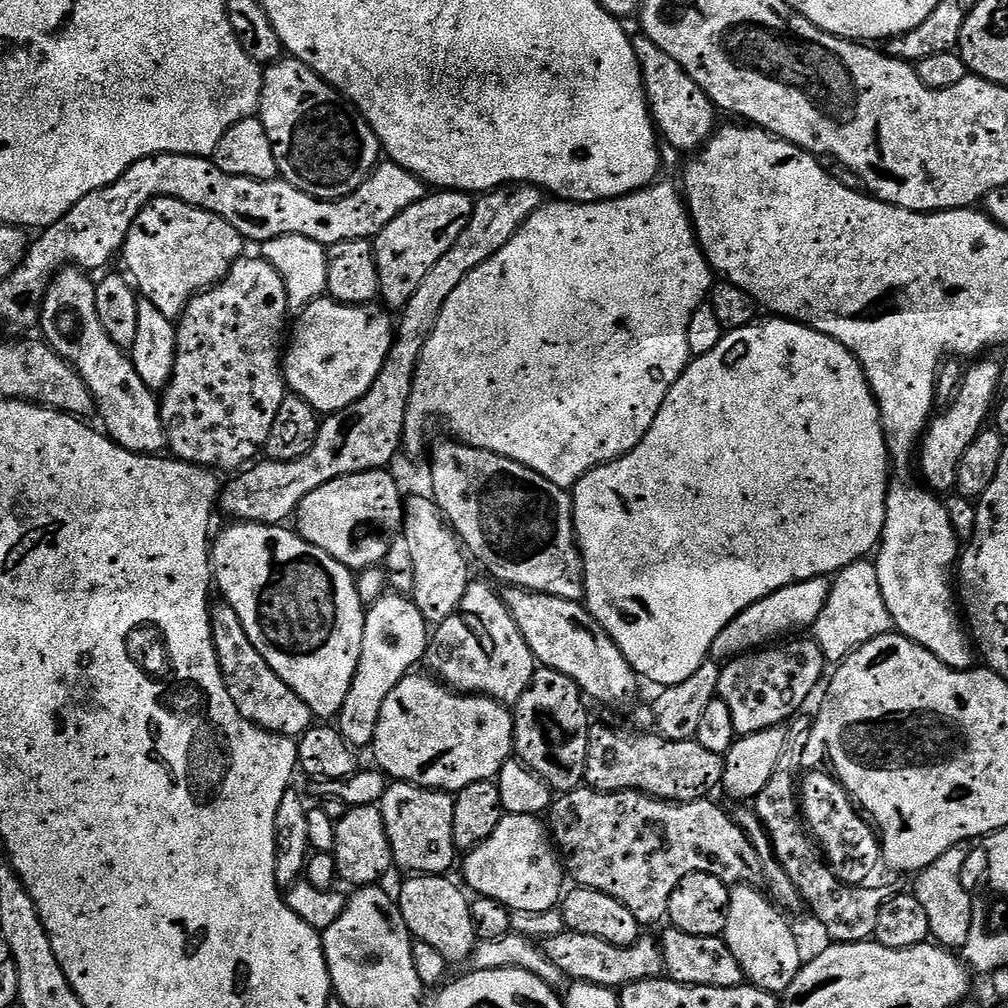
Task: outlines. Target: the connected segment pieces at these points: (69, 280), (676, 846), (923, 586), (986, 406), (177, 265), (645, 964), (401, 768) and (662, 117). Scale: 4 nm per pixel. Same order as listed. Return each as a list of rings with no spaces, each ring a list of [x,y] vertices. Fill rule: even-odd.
[[[69,266],[50,282],[40,307],[39,335],[43,343],[49,344],[86,384],[109,440],[119,448],[141,456],[163,453],[166,441],[160,400],[157,393],[150,391],[142,378],[138,378],[131,355],[119,348],[108,337],[106,330],[102,330],[102,322],[98,322],[96,284],[88,276],[91,275]]]
[[[587,786],[575,788],[573,792],[561,795],[559,799],[553,803],[550,809],[550,817],[552,816],[552,824],[550,820],[550,836],[554,841],[555,847],[558,849],[558,855],[562,861],[562,867],[570,877],[573,885],[589,888],[595,892],[609,896],[621,903],[626,910],[630,910],[630,914],[634,914],[634,918],[638,920],[641,926],[648,924],[656,924],[662,921],[668,915],[668,903],[670,902],[670,894],[674,894],[674,890],[678,886],[678,882],[682,878],[686,878],[692,874],[708,874],[714,878],[718,878],[723,884],[729,886],[752,886],[755,880],[758,880],[758,872],[748,861],[748,856],[753,855],[752,844],[748,840],[748,836],[741,831],[739,824],[731,815],[727,816],[718,805],[712,804],[711,799],[699,800],[694,804],[669,804],[663,800],[654,800],[647,796],[641,795],[640,792],[594,792]]]
[[[893,479],[888,485],[888,495],[884,498],[886,502],[884,535],[874,556],[878,586],[882,586],[882,598],[886,602],[886,610],[899,635],[905,636],[907,640],[914,641],[930,654],[937,656],[947,668],[966,672],[973,667],[974,648],[962,627],[958,604],[954,599],[954,569],[962,552],[962,544],[950,522],[945,501],[933,495],[927,487],[917,484],[911,484],[908,480]]]
[[[987,360],[973,363],[976,365],[965,374],[964,381],[961,382],[960,389],[957,390],[956,397],[952,400],[952,405],[941,416],[936,414],[931,417],[918,445],[918,464],[920,460],[920,472],[925,480],[923,483],[937,493],[948,494],[955,489],[962,454],[966,454],[970,442],[974,442],[980,435],[985,427],[984,419],[987,418],[988,411],[990,411],[990,416],[997,403],[996,391],[1000,388],[1000,368],[994,361]]]
[[[160,196],[134,218],[124,239],[122,257],[139,295],[158,306],[168,320],[175,321],[196,293],[223,280],[234,262],[245,255],[244,247],[244,236],[222,217]]]
[[[563,930],[557,936],[549,936],[543,941],[544,957],[562,970],[569,981],[593,984],[603,988],[619,990],[628,984],[643,980],[658,980],[665,975],[664,956],[655,939],[635,940],[629,948],[618,948],[593,936]]]
[[[416,675],[405,676],[394,690],[390,690],[386,702],[382,702],[378,726],[370,745],[370,752],[376,755],[375,767],[385,777],[401,784],[447,794],[459,794],[463,788],[483,780],[495,781],[514,752],[512,712],[485,696],[457,694],[427,675]]]
[[[640,34],[632,40],[632,49],[638,58],[640,73],[644,79],[644,93],[648,95],[648,110],[652,113],[652,123],[658,129],[659,135],[672,148],[677,148],[680,152],[692,154],[697,151],[711,137],[717,127],[717,109],[712,103],[712,99],[701,90],[654,42],[650,42],[647,36]]]

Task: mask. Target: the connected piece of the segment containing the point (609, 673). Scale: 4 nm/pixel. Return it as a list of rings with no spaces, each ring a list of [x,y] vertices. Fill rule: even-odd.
[[[511,586],[503,589],[502,599],[522,638],[526,638],[526,646],[530,646],[537,665],[566,674],[589,701],[597,700],[608,708],[624,708],[635,702],[636,673],[614,641],[589,623],[588,609],[583,603]]]

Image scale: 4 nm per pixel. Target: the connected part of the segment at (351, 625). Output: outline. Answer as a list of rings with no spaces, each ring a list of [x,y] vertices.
[[[247,522],[229,525],[210,544],[212,575],[215,587],[220,587],[224,595],[223,603],[238,614],[246,638],[264,664],[295,693],[313,717],[333,719],[346,700],[362,654],[366,605],[360,600],[353,573],[318,554],[291,527]]]

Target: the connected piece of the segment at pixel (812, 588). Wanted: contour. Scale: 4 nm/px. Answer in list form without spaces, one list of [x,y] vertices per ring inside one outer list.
[[[824,578],[807,580],[802,584],[791,584],[754,602],[754,606],[742,610],[742,614],[738,614],[738,618],[734,618],[734,622],[730,622],[730,626],[726,626],[726,630],[722,630],[718,638],[714,638],[711,659],[717,662],[734,660],[738,656],[763,649],[765,646],[775,645],[793,634],[803,633],[800,632],[803,628],[804,631],[811,629],[818,614],[822,614],[822,606],[826,606],[829,587],[829,581]]]

